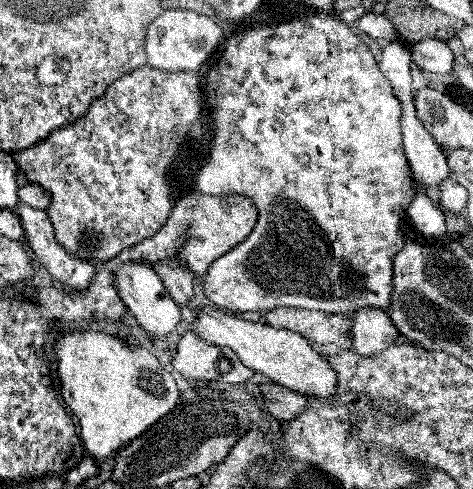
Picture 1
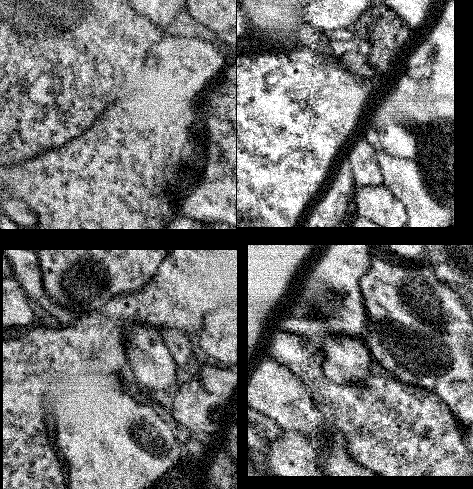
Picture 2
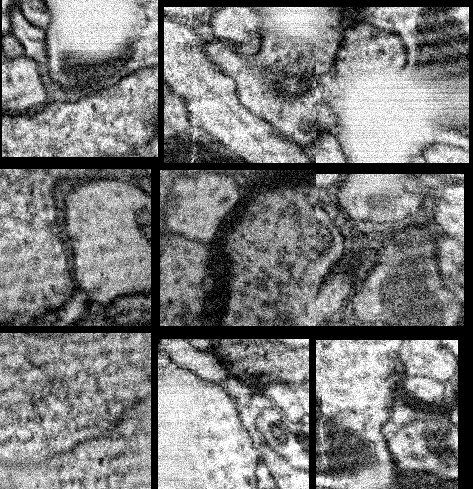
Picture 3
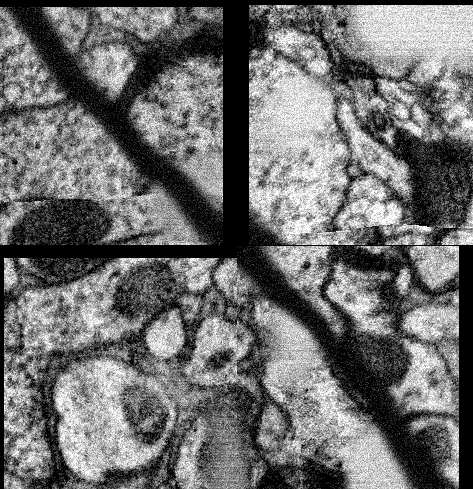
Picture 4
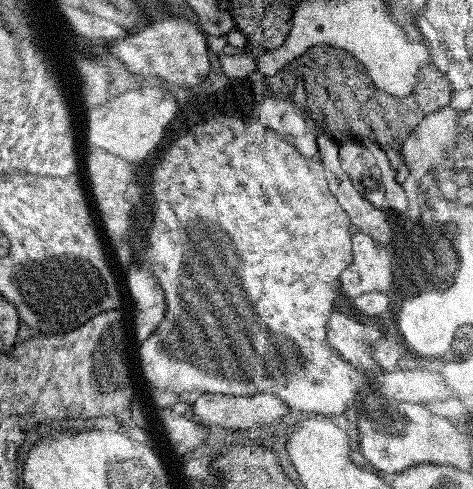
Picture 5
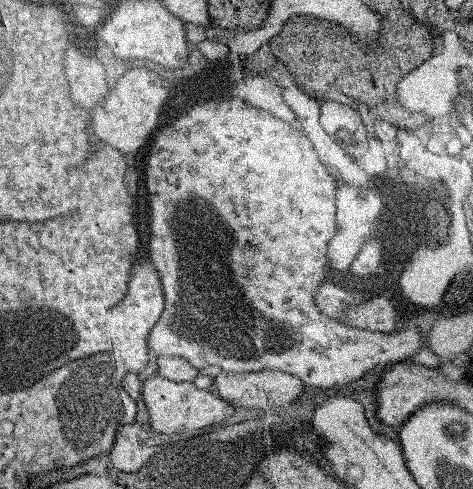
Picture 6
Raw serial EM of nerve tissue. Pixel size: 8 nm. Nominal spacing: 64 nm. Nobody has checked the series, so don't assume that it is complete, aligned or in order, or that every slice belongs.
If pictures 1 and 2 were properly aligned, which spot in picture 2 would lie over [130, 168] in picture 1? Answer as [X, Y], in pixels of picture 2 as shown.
[118, 190]

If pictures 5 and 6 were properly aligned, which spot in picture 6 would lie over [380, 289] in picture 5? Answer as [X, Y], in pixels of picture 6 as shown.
[372, 253]

